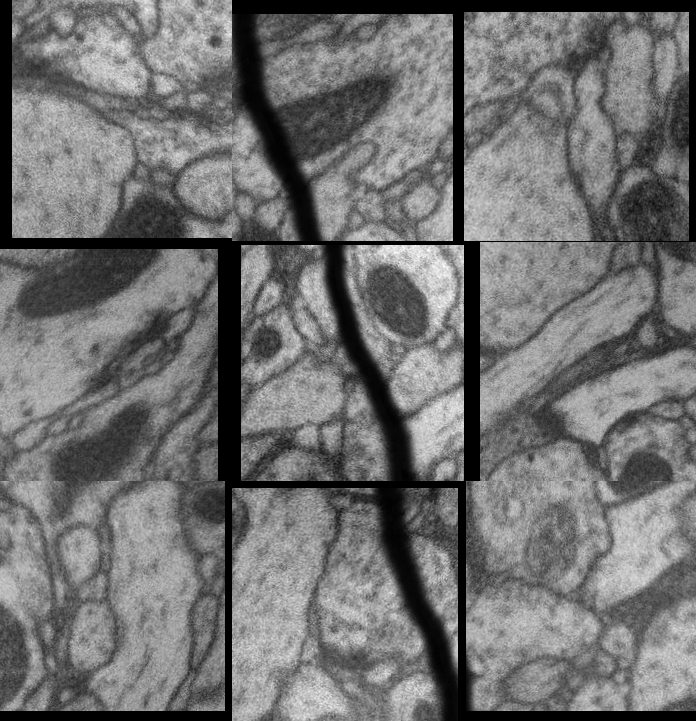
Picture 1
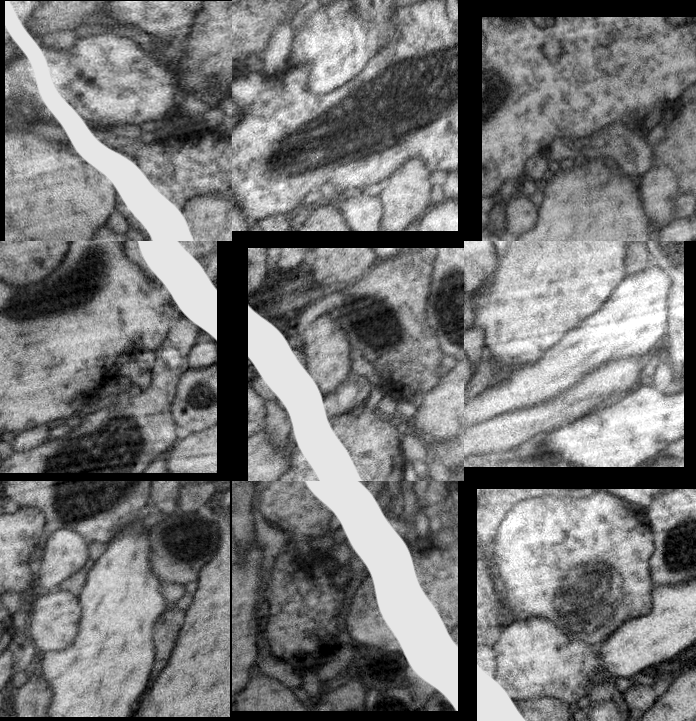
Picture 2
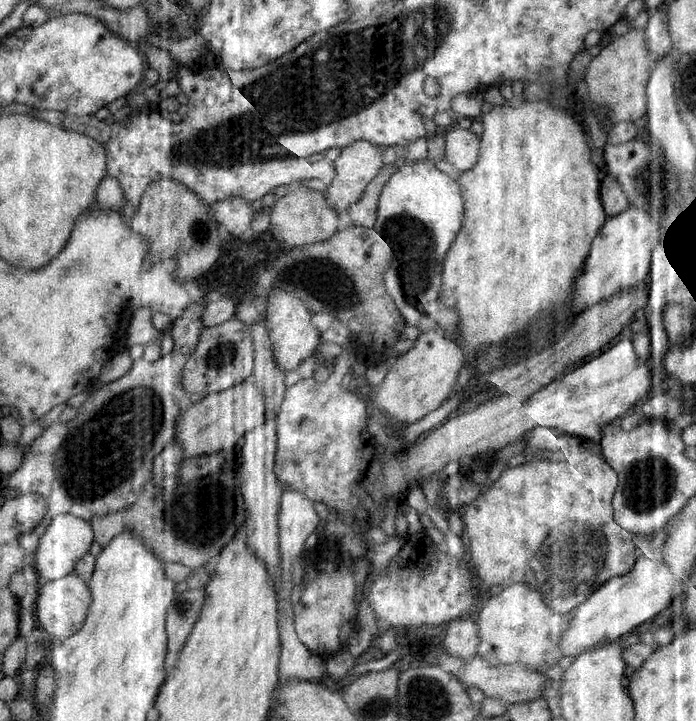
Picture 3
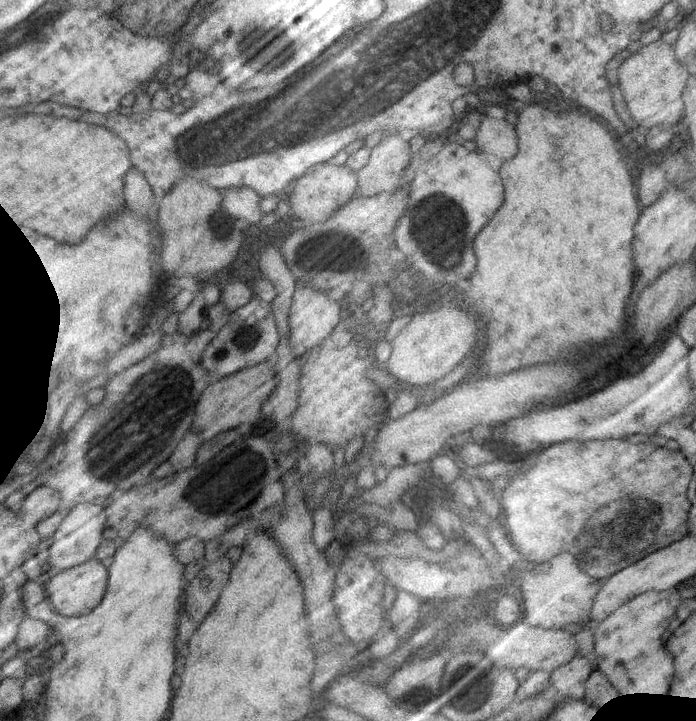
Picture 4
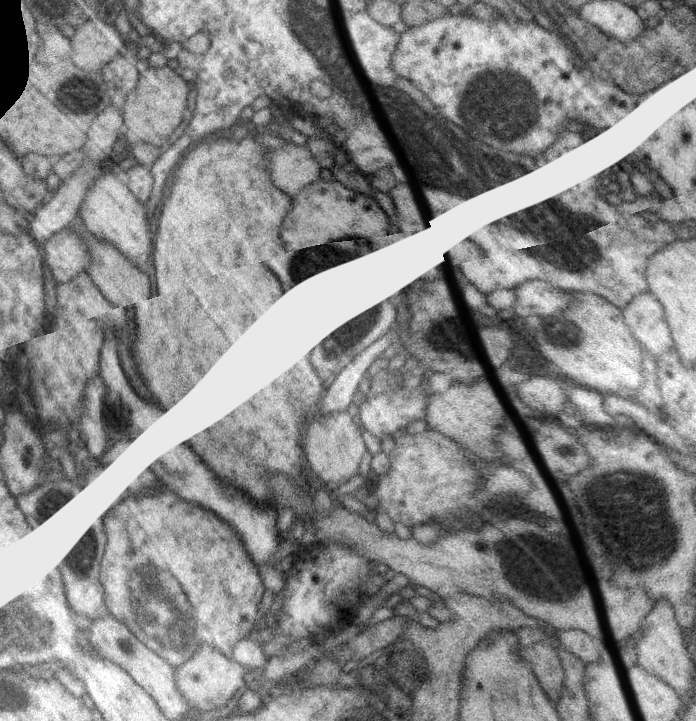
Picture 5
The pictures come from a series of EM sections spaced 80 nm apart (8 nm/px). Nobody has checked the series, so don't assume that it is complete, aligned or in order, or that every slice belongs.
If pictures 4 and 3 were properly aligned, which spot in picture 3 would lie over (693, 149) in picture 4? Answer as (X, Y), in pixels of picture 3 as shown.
(656, 151)

